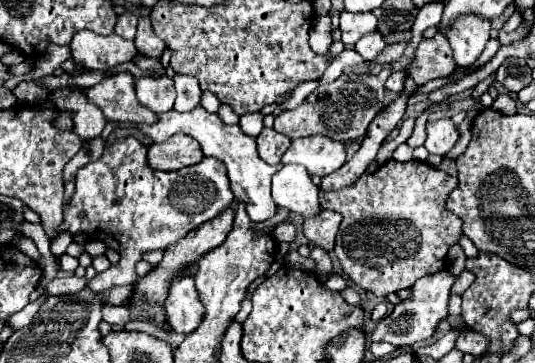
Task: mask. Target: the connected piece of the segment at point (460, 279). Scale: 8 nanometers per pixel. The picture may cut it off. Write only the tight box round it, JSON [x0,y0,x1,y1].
[451,270,475,294]

